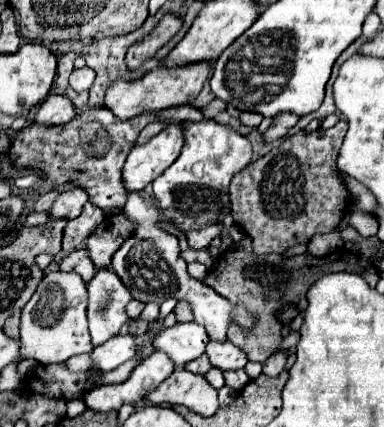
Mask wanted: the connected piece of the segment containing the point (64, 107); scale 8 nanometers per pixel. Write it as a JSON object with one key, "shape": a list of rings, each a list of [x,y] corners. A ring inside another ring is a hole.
{"shape":[[[50,95],[40,107],[34,117],[34,123],[50,127],[50,125],[64,125],[76,115],[74,105],[60,95]]]}

